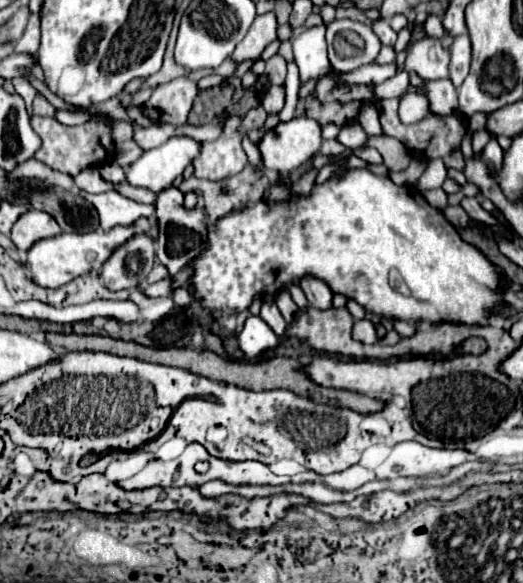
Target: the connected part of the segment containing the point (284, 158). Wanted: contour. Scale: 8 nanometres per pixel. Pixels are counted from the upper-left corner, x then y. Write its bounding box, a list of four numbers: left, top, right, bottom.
[257,114,321,172]

